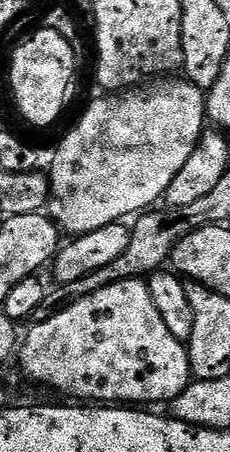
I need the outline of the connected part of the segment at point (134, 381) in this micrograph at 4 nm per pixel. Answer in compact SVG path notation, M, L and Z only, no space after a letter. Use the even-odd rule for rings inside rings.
M140 278L132 280L120 280L116 284L108 284L108 288L100 288L100 292L92 292L92 296L84 296L76 300L64 312L54 314L43 322L34 322L31 330L25 331L20 342L20 349L16 355L17 361L22 361L22 370L34 382L39 382L42 386L51 386L54 390L59 390L62 394L67 394L67 399L81 400L86 404L150 404L146 402L164 402L170 404L174 398L184 392L186 386L192 381L190 372L190 351L172 332L168 332L168 327L164 325L164 320L160 317L160 312L156 312L156 304L152 304L152 292L148 292L146 282Z

